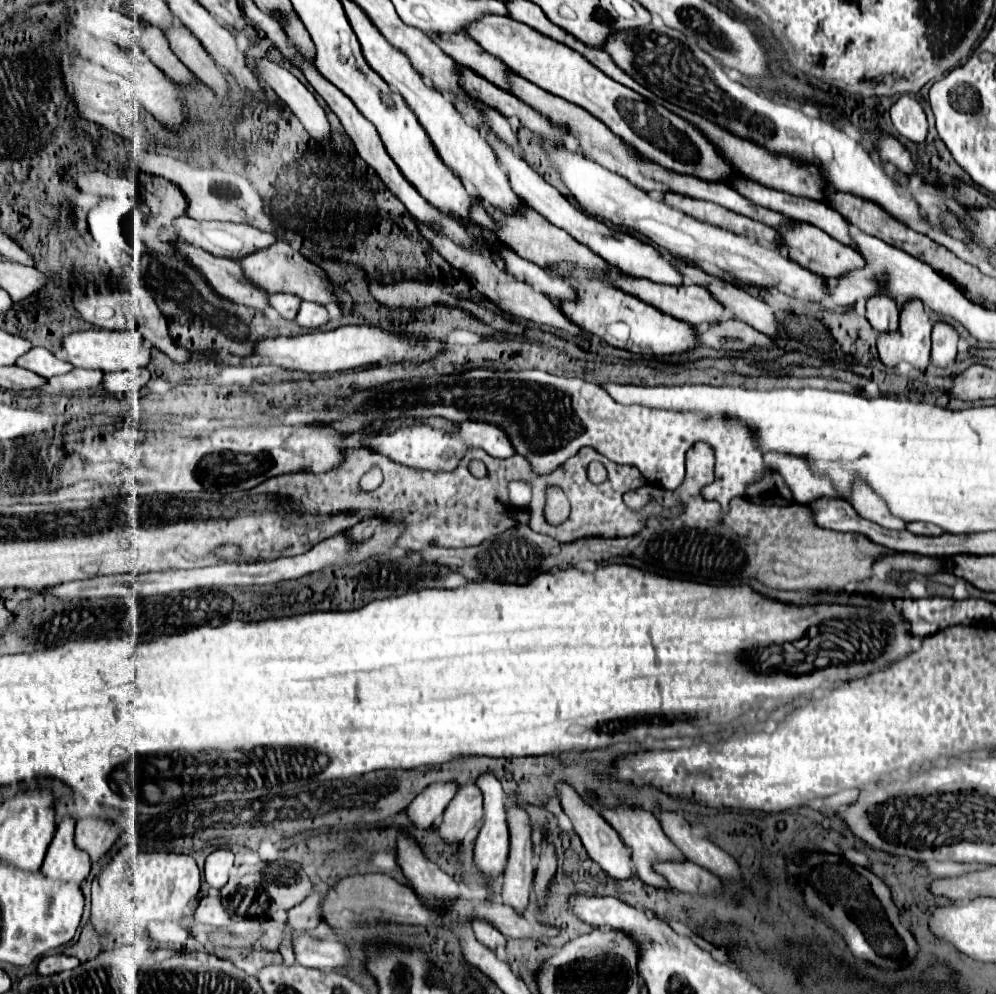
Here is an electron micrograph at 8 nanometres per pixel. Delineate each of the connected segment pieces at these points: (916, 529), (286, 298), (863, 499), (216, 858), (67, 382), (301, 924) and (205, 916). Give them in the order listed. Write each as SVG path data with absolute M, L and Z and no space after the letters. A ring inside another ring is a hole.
M909 522L907 530L911 534L923 534L923 536L939 536L939 534L943 534L941 528L937 528L935 524L925 524L925 522Z
M269 294L267 300L269 300L269 306L273 310L277 310L287 320L295 318L297 304L301 304L301 300L297 296L291 296L291 294Z
M857 488L857 496L853 496L853 500L849 500L853 504L853 508L869 518L875 520L877 524L891 528L891 530L903 530L905 522L897 520L895 516L889 516L885 512L885 504L881 504L881 500L877 500L877 496L873 496L873 492L869 492L869 488Z
M215 850L205 860L205 880L211 888L221 890L229 880L229 870L233 868L231 850Z
M73 370L65 376L55 376L49 380L49 384L53 386L55 392L79 392L83 388L91 388L95 384L101 382L101 372L95 370Z
M313 892L301 904L297 904L295 908L289 910L287 924L295 930L311 930L311 928L319 926L321 920L323 920L321 896L317 892Z
M205 896L199 902L197 920L205 922L205 924L211 924L215 928L225 928L231 922L231 914L229 914L227 906L223 904L221 896Z

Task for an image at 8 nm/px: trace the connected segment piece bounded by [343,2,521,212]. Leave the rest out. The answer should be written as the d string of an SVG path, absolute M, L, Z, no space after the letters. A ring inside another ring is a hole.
M343 2L343 8L345 8L347 20L349 20L353 32L359 38L359 44L361 44L367 64L391 86L393 92L399 92L405 98L405 102L411 106L411 110L419 118L421 126L425 128L427 136L431 138L431 142L433 142L439 158L445 162L445 166L453 168L453 172L457 172L461 182L467 188L481 194L481 198L489 200L489 204L493 204L505 212L511 212L513 208L517 208L517 204L521 204L521 202L517 200L517 196L513 196L513 190L509 188L509 178L505 176L505 170L501 168L501 164L497 164L493 150L489 148L489 144L485 144L485 140L481 140L481 134L477 130L473 130L473 126L469 126L461 118L461 114L457 114L457 110L453 108L449 98L441 96L437 90L429 88L429 84L423 82L423 78L409 64L409 58L405 54L397 52L381 36L381 32L377 32L373 22L367 20L367 16L365 16L365 12L361 12L361 8L357 8L355 4L349 4L349 2Z

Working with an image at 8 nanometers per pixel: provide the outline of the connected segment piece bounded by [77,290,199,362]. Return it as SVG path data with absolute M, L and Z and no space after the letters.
M147 290L145 292L117 292L117 294L115 292L101 292L95 296L87 296L87 298L77 300L77 310L81 312L81 316L87 322L91 322L93 326L103 328L103 330L139 330L145 338L149 338L149 346L163 350L175 362L185 362L191 356L199 354L199 352L187 352L171 342L169 332L167 332L167 320L157 310L157 304Z

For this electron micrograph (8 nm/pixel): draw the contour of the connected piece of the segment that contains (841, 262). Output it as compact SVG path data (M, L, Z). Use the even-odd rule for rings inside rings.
M803 224L797 232L781 232L781 238L789 240L789 248L793 248L789 258L801 262L803 268L819 276L839 278L847 272L865 268L865 260L857 250L827 236L821 228Z

